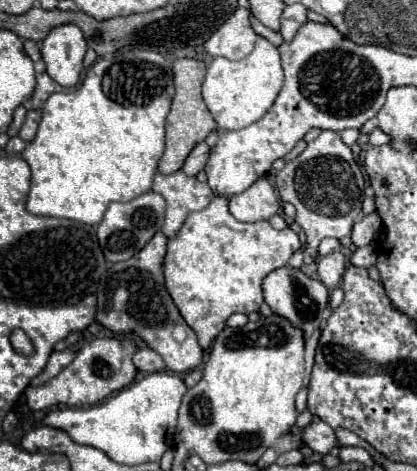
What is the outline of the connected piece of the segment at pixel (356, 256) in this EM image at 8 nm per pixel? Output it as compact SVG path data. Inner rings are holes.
M366 245L366 247L360 247L356 249L350 259L348 259L352 265L356 267L370 267L377 261L377 250L372 245Z

